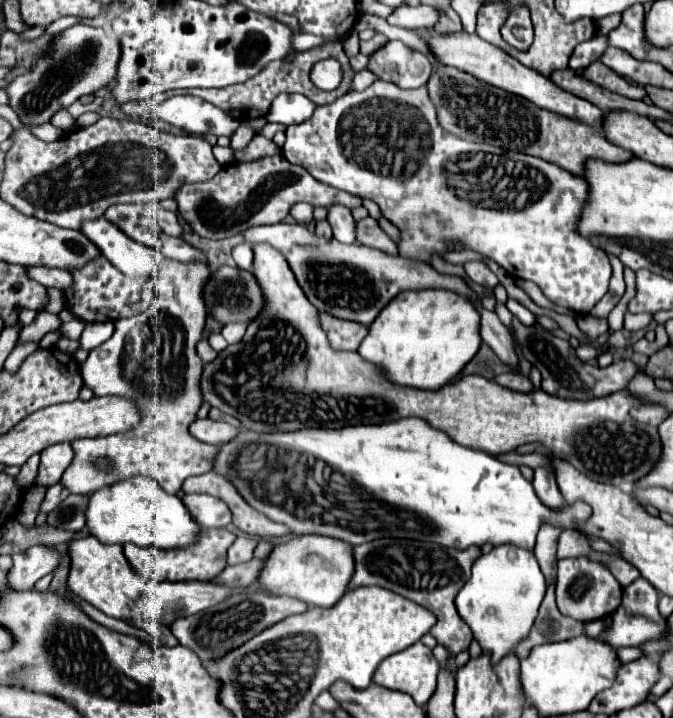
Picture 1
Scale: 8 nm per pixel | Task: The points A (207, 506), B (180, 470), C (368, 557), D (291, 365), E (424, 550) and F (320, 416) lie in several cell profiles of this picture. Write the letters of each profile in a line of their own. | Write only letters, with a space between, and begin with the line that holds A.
A
B
C E
D F

